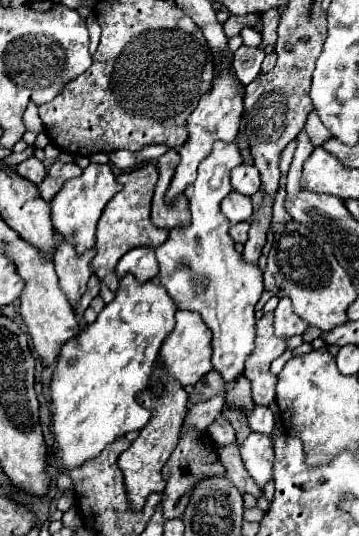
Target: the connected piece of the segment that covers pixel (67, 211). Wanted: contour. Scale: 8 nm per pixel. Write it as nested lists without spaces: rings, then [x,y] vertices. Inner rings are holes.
[[[91,163],[87,169],[83,169],[83,175],[77,179],[69,179],[61,191],[51,199],[51,221],[53,221],[53,229],[55,233],[59,233],[61,237],[69,239],[69,235],[73,237],[73,245],[75,251],[81,255],[87,249],[95,247],[95,227],[97,221],[105,209],[105,205],[109,203],[109,199],[121,191],[121,185],[117,183],[113,171],[109,165],[99,165],[99,163]]]

